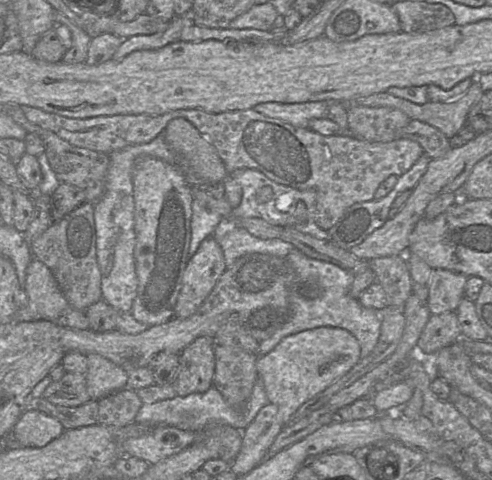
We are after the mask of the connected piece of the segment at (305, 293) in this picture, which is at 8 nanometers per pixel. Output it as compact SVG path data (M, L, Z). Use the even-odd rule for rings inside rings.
M296 247L286 257L297 275L298 287L289 296L291 315L288 321L269 338L259 343L259 355L273 350L285 337L319 327L334 327L349 331L358 340L360 357L368 356L375 348L381 333L379 311L365 308L350 295L355 274L335 264L306 256Z

